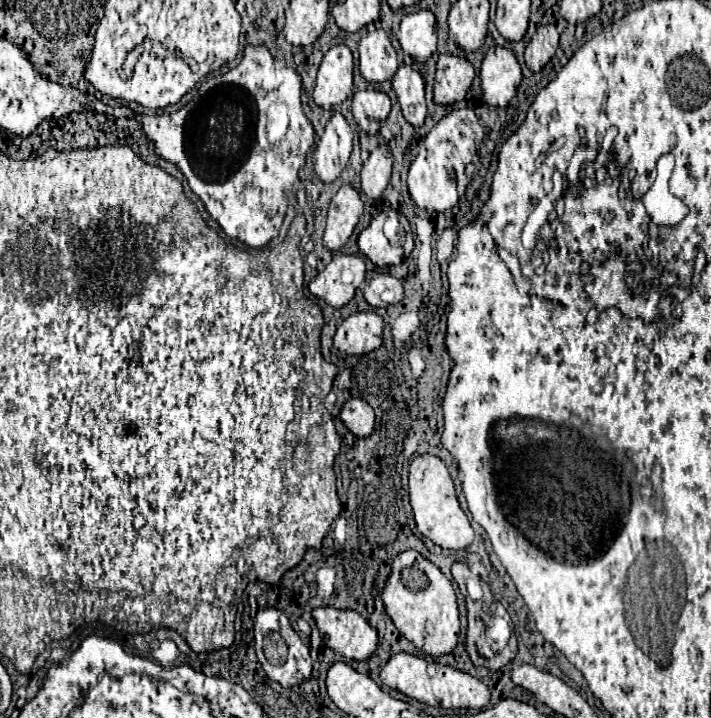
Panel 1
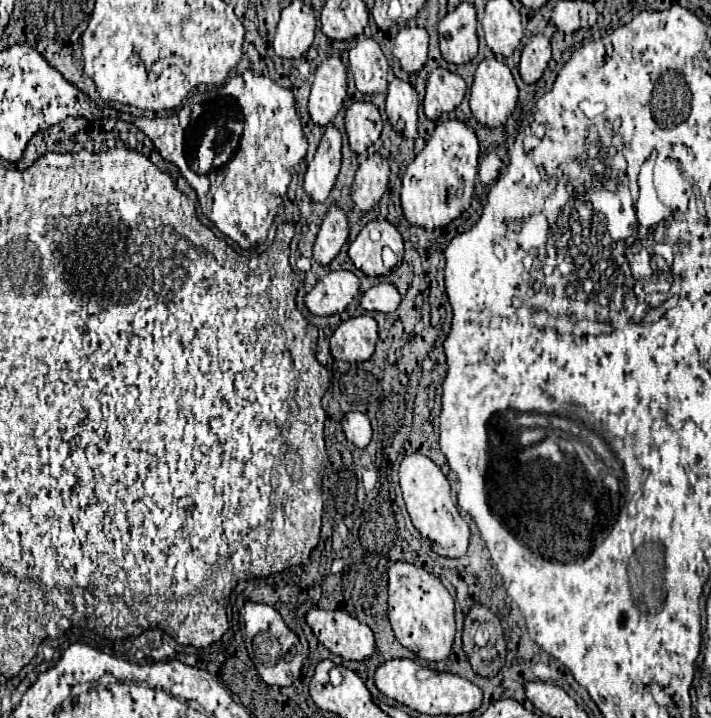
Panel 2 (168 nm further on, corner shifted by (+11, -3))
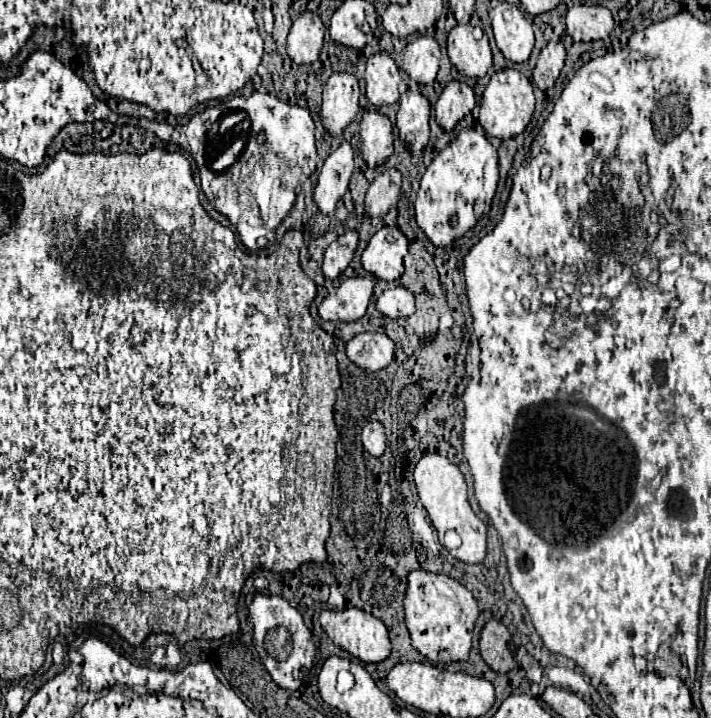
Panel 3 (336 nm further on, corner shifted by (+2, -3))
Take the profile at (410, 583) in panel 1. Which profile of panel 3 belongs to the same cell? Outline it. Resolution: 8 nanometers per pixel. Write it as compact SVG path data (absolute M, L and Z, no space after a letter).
M426 570L410 572L404 610L412 646L422 656L432 660L434 664L468 660L472 648L472 630L480 612L472 592L466 586L444 574L432 574Z

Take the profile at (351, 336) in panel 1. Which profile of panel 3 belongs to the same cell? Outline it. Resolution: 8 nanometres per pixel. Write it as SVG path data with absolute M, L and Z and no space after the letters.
M362 332L346 344L346 354L364 370L382 370L394 360L394 342L386 334Z

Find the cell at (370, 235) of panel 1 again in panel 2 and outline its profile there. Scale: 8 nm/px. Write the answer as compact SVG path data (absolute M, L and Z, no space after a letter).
M373 220L359 232L359 236L349 246L349 258L353 260L355 268L365 272L367 276L387 274L387 268L383 266L381 258L381 252L385 248L381 234L385 230L397 232L397 228L391 226L387 220Z

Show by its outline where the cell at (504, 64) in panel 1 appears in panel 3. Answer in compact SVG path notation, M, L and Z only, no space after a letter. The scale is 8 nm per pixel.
M504 68L504 70L494 72L484 90L482 104L480 104L480 118L478 118L486 134L500 140L514 138L524 132L524 128L532 120L532 114L534 114L534 90L532 90L530 80L514 68Z

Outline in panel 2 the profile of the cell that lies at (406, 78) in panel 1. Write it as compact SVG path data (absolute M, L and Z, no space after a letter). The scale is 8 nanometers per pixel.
M393 78L387 88L385 112L389 116L391 126L403 136L417 136L417 106L419 98L415 88L407 80Z

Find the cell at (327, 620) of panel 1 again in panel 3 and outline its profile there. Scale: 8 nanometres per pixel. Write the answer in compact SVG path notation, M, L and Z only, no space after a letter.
M346 608L346 610L322 610L320 614L320 624L328 638L350 652L352 656L360 658L362 662L382 662L390 656L390 638L388 638L388 628L384 626L382 620L374 618L372 614L366 614L360 608Z

